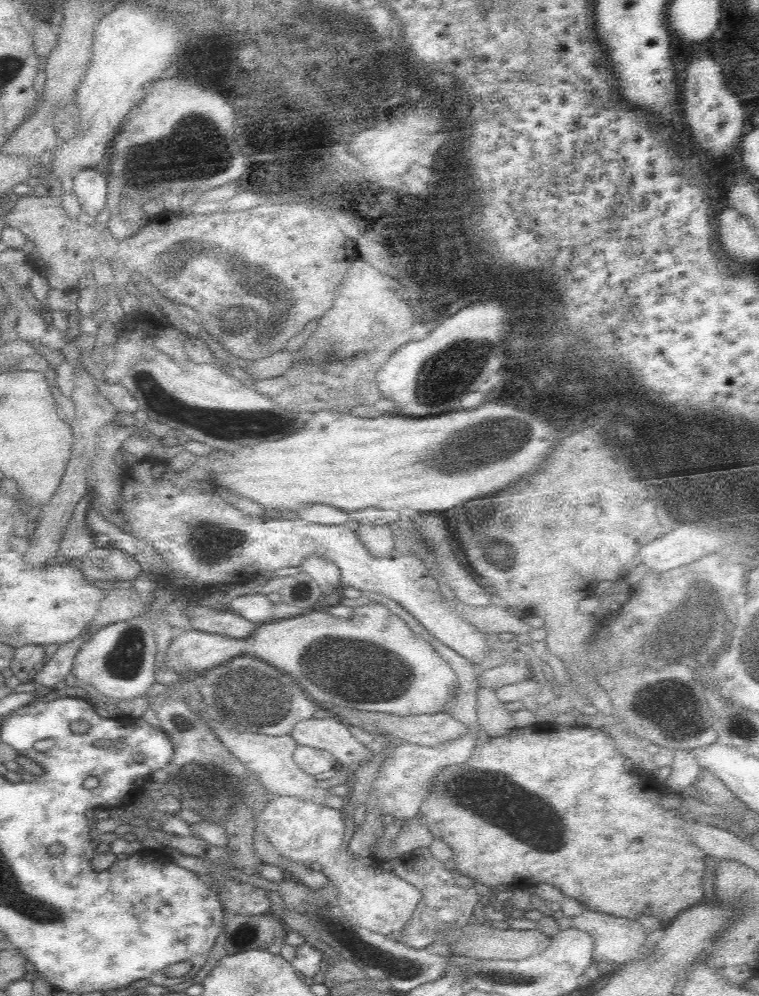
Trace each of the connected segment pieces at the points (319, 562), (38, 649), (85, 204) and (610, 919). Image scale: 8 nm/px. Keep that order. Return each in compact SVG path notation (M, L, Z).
M308 556L302 564L303 576L310 578L320 587L323 596L330 596L332 592L344 592L340 584L341 574L332 560L324 556Z
M36 644L20 645L14 649L9 671L21 683L30 683L35 678L37 668L46 660L44 646Z
M88 168L78 172L73 178L72 193L76 195L81 212L96 216L105 209L107 195L106 171Z
M584 909L578 916L571 917L571 926L588 932L593 937L592 958L595 964L605 969L628 964L637 958L647 955L654 944L646 942L647 932L637 920L615 917Z

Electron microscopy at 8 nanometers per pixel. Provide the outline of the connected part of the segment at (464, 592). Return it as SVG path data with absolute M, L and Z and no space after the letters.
M424 512L424 514L414 514L416 518L405 520L404 516L396 519L390 526L392 536L394 536L394 544L396 550L402 554L410 554L422 560L422 564L428 568L430 576L438 578L439 584L450 586L450 590L454 590L456 598L460 598L464 604L474 604L474 606L488 606L488 600L493 596L488 594L488 590L484 586L480 586L476 582L476 578L472 576L472 572L456 558L454 550L452 550L452 542L450 542L450 534L446 530L446 524L442 520L442 516L438 512Z

